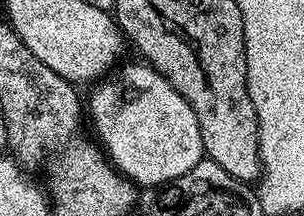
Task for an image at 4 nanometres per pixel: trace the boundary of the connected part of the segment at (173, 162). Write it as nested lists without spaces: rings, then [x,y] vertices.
[[[138,62],[106,74],[91,89],[95,90],[90,94],[90,102],[88,98],[88,122],[94,125],[93,137],[118,173],[130,179],[135,187],[162,188],[196,168],[196,164],[203,161],[206,149],[200,136],[200,124],[196,124],[196,112],[192,112],[188,100],[184,100],[184,96],[180,96],[180,92],[168,84],[163,74],[148,64]]]

